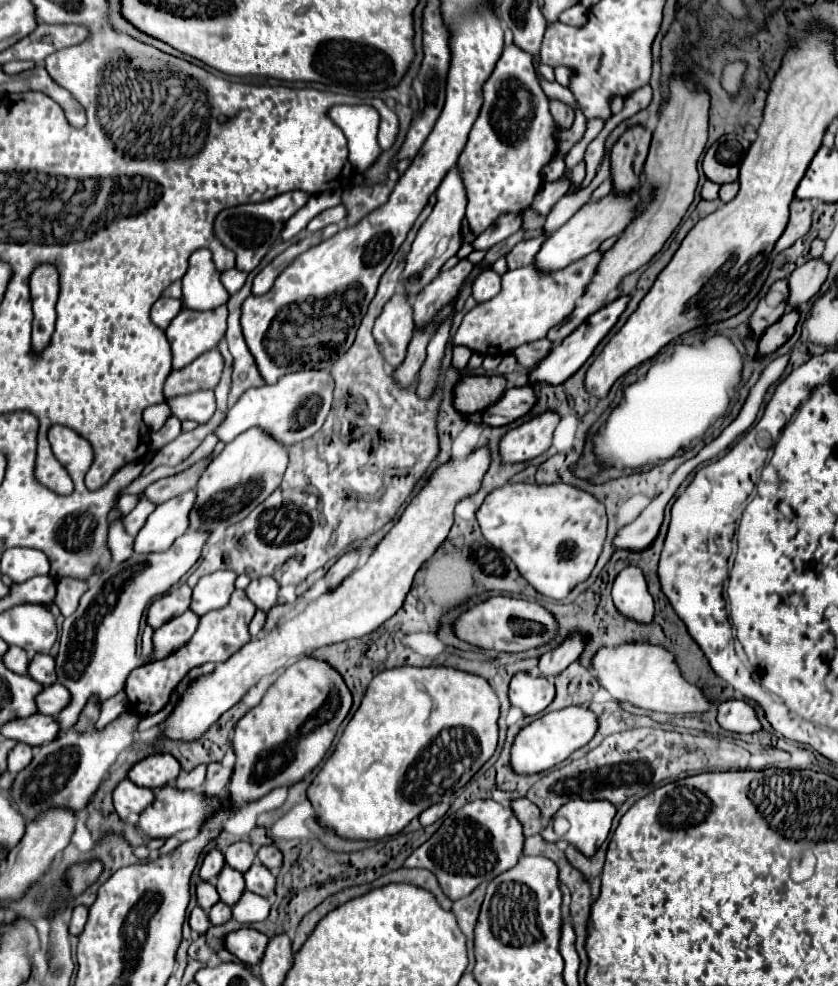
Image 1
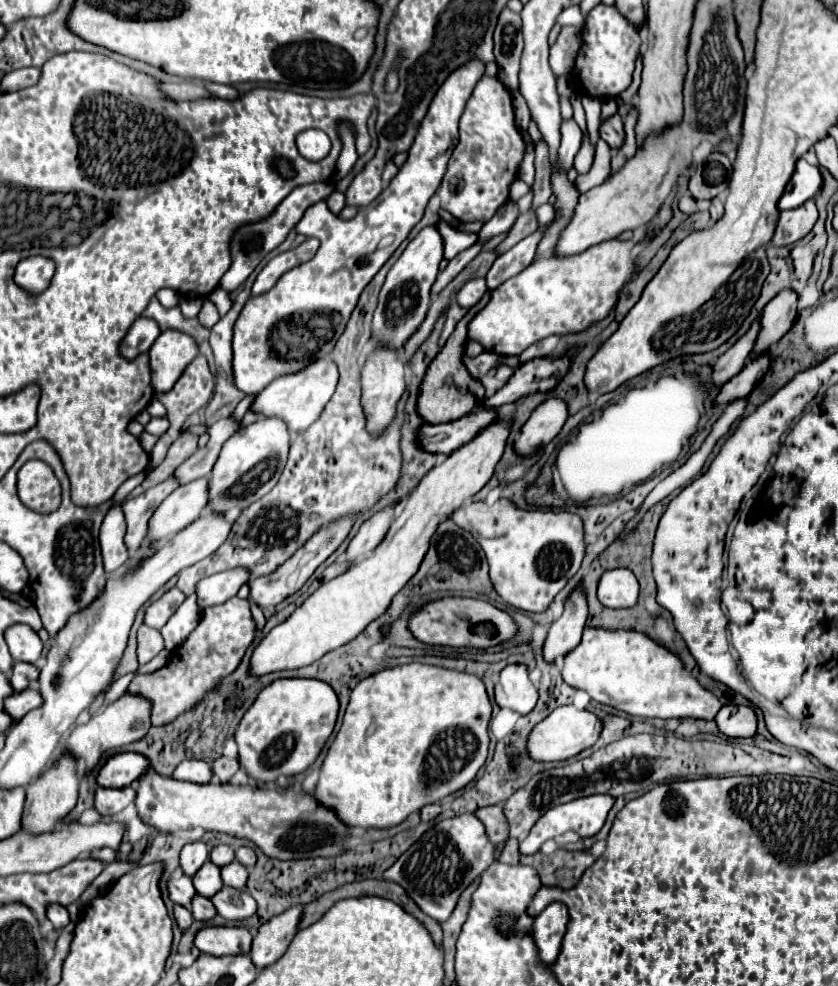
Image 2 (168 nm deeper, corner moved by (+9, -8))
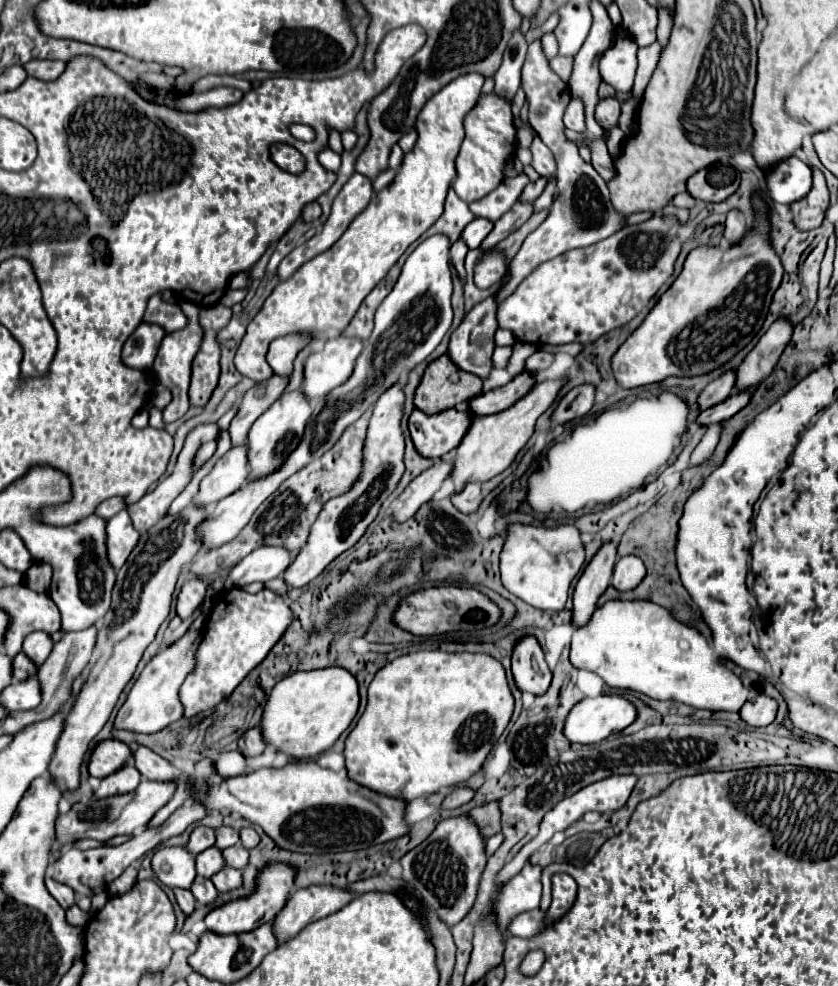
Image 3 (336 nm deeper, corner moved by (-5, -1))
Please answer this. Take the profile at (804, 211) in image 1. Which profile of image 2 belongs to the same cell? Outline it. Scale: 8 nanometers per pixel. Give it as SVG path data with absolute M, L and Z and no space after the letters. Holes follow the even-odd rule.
M808 199L796 209L780 211L780 219L778 219L776 233L772 237L772 245L784 247L806 237L812 231L816 219L818 219L818 211L814 205L814 199Z

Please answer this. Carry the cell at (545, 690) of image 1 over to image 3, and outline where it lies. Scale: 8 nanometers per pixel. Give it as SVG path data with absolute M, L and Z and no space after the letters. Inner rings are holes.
M526 636L516 644L512 654L512 676L520 692L530 692L534 696L546 694L552 672L534 636Z

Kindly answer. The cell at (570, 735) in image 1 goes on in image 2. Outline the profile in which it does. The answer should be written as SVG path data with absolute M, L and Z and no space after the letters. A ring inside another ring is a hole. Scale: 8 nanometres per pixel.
M564 705L554 709L544 721L540 721L532 729L532 735L528 739L528 753L536 761L564 761L592 747L598 741L600 731L602 731L602 721L598 715L586 709L580 711L574 705Z

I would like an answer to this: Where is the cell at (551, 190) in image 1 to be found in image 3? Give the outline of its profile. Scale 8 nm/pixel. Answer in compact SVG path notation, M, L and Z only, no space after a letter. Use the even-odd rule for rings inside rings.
M576 98L570 100L566 114L564 114L564 124L566 124L566 128L576 130L576 132L582 132L586 128L584 126L584 106L580 100L576 100Z

